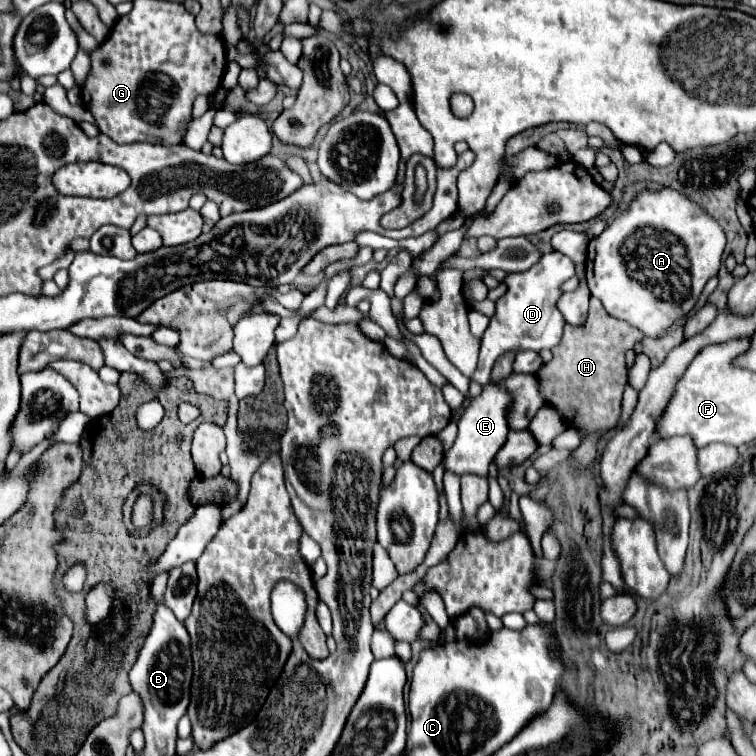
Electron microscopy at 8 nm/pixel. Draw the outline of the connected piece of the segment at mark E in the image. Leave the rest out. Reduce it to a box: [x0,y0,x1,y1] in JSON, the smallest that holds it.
[444,383,512,475]

